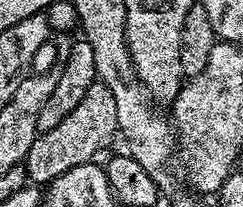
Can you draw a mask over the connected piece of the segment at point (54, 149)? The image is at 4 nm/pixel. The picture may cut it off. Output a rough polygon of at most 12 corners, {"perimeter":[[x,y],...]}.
{"perimeter":[[99,81],[24,167],[36,185],[93,162],[118,135],[114,93]]}

